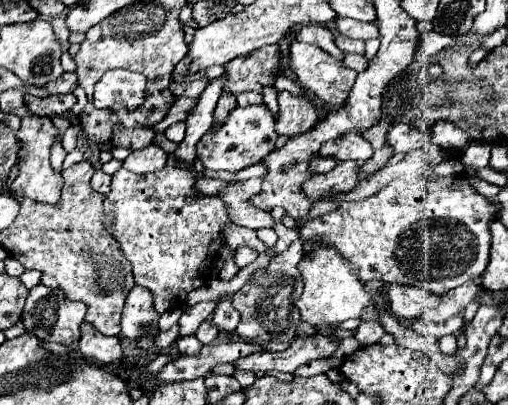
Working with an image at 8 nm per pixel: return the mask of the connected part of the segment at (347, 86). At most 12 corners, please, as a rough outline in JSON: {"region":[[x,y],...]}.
{"region":[[291,42],[293,72],[321,102],[343,106],[357,78],[319,46]]}

